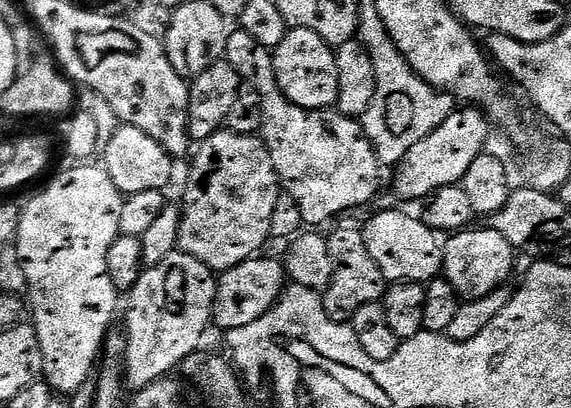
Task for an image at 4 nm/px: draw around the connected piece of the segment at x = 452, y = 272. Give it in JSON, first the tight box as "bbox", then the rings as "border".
{"bbox":[443,227,517,301],"border":[[[469,227],[459,233],[453,233],[443,242],[443,276],[452,284],[460,299],[476,301],[490,295],[500,286],[509,284],[508,276],[512,273],[512,264],[517,254],[510,243],[498,235],[498,231],[487,227]]]}

